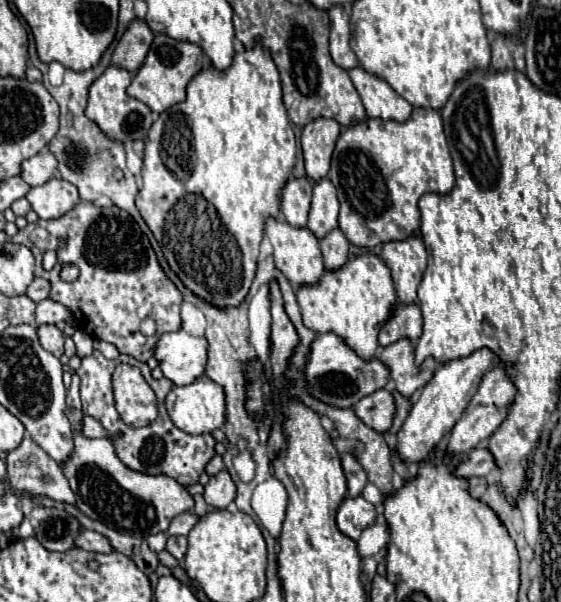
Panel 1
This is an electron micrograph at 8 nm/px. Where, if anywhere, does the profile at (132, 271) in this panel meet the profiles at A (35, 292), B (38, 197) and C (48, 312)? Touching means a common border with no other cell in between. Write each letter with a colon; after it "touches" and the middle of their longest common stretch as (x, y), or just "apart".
A: touches (47, 281)
B: touches (62, 215)
C: touches (64, 306)

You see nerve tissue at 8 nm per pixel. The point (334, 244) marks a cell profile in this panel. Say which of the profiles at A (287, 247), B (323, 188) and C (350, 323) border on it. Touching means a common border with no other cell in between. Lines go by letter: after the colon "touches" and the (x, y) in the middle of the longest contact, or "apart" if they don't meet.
A: touches (321, 256)
B: touches (328, 234)
C: touches (339, 268)

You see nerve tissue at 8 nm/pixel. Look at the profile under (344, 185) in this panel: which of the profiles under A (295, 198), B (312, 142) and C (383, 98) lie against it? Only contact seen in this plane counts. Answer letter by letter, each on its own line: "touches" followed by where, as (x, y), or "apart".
A: apart
B: touches (333, 152)
C: touches (392, 119)

